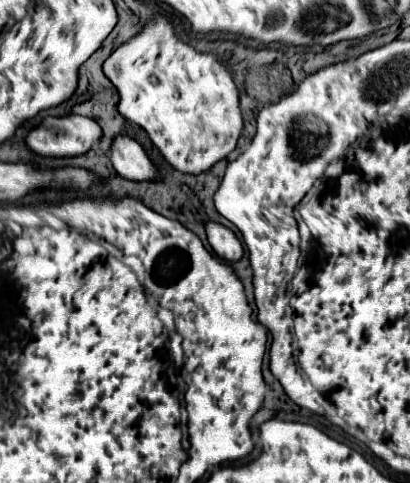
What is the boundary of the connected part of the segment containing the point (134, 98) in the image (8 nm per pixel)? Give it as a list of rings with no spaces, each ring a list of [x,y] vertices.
[[[152,16],[136,36],[106,58],[102,70],[120,96],[118,112],[144,128],[176,170],[184,174],[208,172],[236,148],[244,118],[232,72],[214,54],[198,52],[181,41],[166,16]]]

